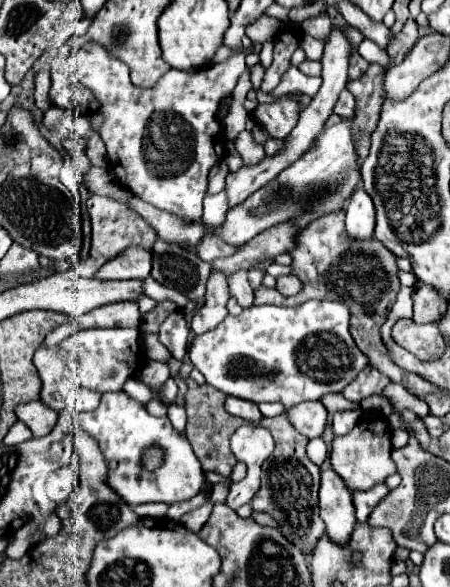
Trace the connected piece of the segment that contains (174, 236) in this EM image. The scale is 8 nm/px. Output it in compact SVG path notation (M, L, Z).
M133 197L129 201L129 207L133 211L137 211L149 225L153 225L153 229L157 231L157 235L163 239L163 241L169 241L169 243L181 243L181 241L187 241L193 249L197 247L199 239L205 235L205 227L201 223L191 223L191 225L183 225L179 223L179 219L167 211L159 211L155 209L153 205L149 203L143 203L141 199Z

